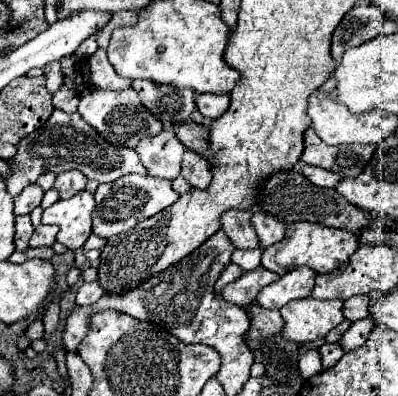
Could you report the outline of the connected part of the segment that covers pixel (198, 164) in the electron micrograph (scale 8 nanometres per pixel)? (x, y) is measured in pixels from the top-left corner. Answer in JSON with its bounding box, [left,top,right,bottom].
[182,150,212,190]

